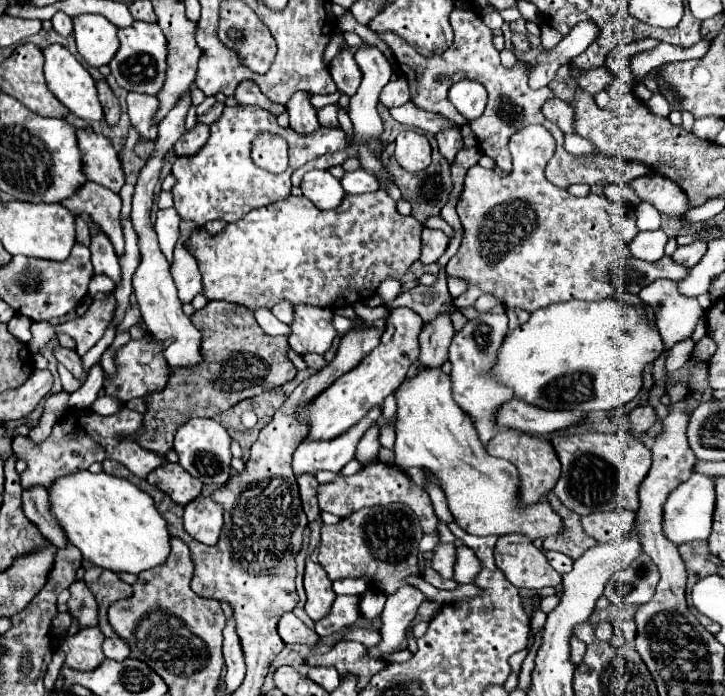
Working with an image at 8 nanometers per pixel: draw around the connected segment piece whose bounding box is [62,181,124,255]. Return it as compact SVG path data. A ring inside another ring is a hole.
M88 181L82 187L80 195L74 195L74 197L62 201L62 205L80 215L88 213L108 235L116 253L118 255L124 253L124 235L122 235L122 225L120 225L122 199L114 191Z

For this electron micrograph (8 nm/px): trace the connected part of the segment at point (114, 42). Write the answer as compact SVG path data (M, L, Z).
M82 13L74 17L74 39L78 53L92 67L108 65L120 47L118 27L104 15Z

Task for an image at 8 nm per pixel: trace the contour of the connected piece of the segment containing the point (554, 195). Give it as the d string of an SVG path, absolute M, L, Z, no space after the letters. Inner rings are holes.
M530 125L510 139L514 169L510 177L500 177L492 169L474 165L464 179L462 199L456 207L464 227L464 239L458 253L446 265L446 277L466 279L478 285L482 293L492 295L504 309L524 309L528 313L570 299L598 301L614 295L610 283L610 263L630 257L630 241L636 237L636 215L604 195L574 197L566 189L552 185L546 175L546 163L556 149L554 137L542 125Z

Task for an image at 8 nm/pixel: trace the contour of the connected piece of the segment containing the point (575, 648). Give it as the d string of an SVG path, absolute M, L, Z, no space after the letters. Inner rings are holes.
M572 637L570 639L570 649L572 649L572 663L574 665L578 665L580 661L582 661L582 657L584 657L584 643L578 639L578 637Z

